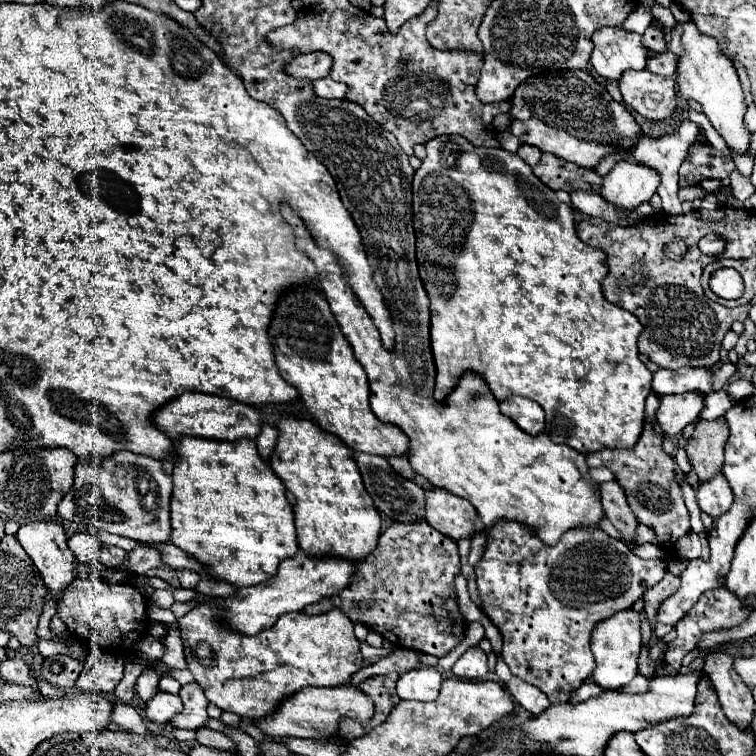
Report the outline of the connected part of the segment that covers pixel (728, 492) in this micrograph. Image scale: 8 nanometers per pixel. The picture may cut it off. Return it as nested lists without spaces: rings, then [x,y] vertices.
[[[720,472],[718,476],[712,476],[712,480],[706,480],[706,484],[698,484],[696,500],[702,512],[710,514],[712,518],[718,518],[726,512],[726,508],[732,506],[734,494],[730,484],[726,484],[726,476],[722,476]]]

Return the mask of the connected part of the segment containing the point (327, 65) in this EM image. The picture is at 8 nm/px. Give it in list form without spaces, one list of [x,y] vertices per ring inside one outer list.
[[[314,52],[314,54],[300,54],[294,56],[284,72],[288,76],[294,78],[306,78],[306,80],[318,80],[318,78],[326,78],[330,74],[332,68],[332,56],[324,54],[324,52]]]

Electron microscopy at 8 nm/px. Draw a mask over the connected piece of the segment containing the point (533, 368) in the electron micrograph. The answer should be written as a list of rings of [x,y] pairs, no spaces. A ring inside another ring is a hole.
[[[438,136],[426,144],[426,160],[414,174],[414,230],[416,230],[416,256],[418,270],[426,294],[430,298],[430,344],[436,364],[436,388],[434,400],[442,402],[458,383],[462,372],[476,372],[488,384],[496,400],[504,400],[510,394],[526,396],[538,402],[546,412],[546,434],[556,444],[566,444],[582,454],[592,454],[602,448],[632,448],[644,428],[644,400],[652,392],[652,372],[638,358],[638,336],[642,324],[628,310],[610,304],[602,294],[602,280],[608,274],[608,256],[592,248],[576,236],[574,230],[574,210],[560,202],[556,192],[542,184],[530,166],[522,162],[516,154],[506,152],[504,148],[476,148],[462,136]],[[462,224],[470,224],[466,240],[462,246]]]

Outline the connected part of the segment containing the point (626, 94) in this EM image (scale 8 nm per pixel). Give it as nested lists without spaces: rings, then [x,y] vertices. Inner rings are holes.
[[[648,68],[626,70],[620,78],[620,92],[624,104],[646,120],[672,118],[678,108],[674,78],[654,76]]]

